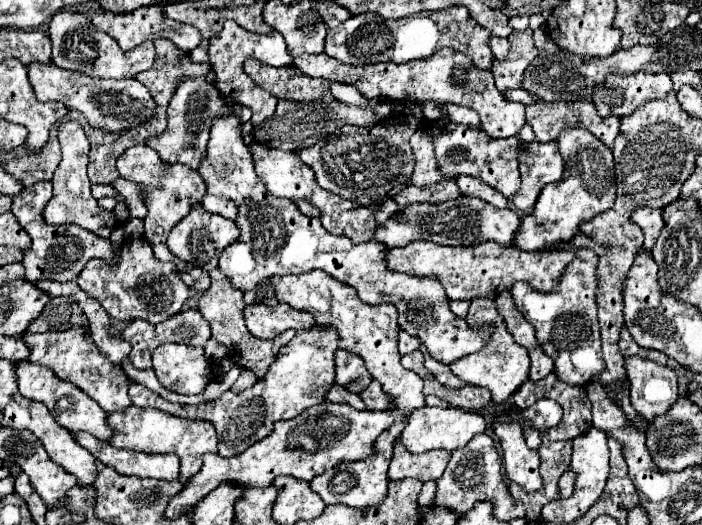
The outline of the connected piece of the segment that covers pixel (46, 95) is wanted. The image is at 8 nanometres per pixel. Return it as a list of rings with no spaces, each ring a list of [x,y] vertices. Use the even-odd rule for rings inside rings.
[[[32,62],[26,66],[30,84],[36,92],[36,98],[40,102],[62,102],[70,110],[80,110],[88,122],[94,128],[118,132],[118,130],[130,130],[138,124],[144,124],[156,114],[156,104],[154,98],[150,96],[148,88],[144,88],[138,80],[128,78],[128,80],[106,80],[106,78],[92,78],[82,72],[72,72],[72,70],[62,70],[56,64],[40,64]]]

